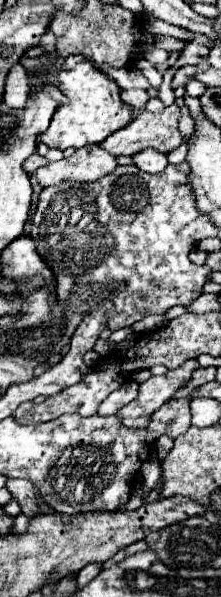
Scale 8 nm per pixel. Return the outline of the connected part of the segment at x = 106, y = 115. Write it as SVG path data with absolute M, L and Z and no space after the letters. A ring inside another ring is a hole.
M79 62L73 70L63 70L53 76L53 82L59 90L69 98L67 104L59 106L51 118L51 126L37 140L47 144L49 148L67 150L67 148L83 148L87 144L99 144L109 134L121 130L129 120L133 120L131 106L119 98L119 86L109 76L103 74L93 62Z

